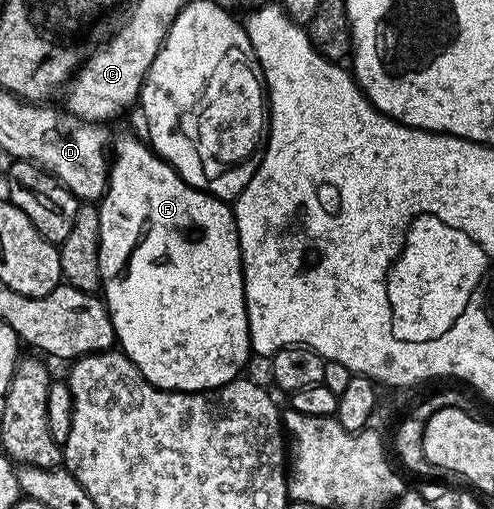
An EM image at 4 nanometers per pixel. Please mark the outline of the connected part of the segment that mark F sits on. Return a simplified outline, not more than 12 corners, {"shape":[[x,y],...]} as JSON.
{"shape":[[111,147],[99,273],[160,391],[251,359],[233,208]]}

